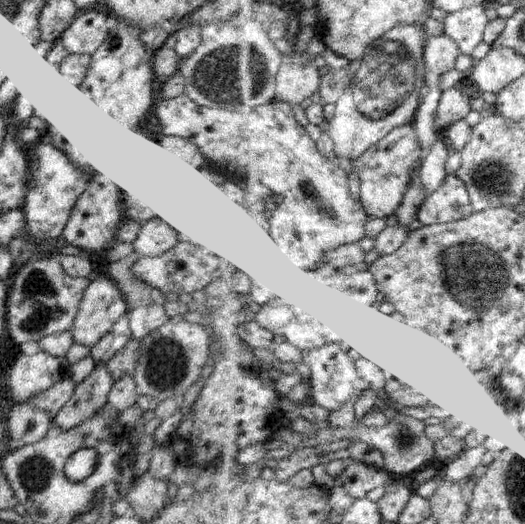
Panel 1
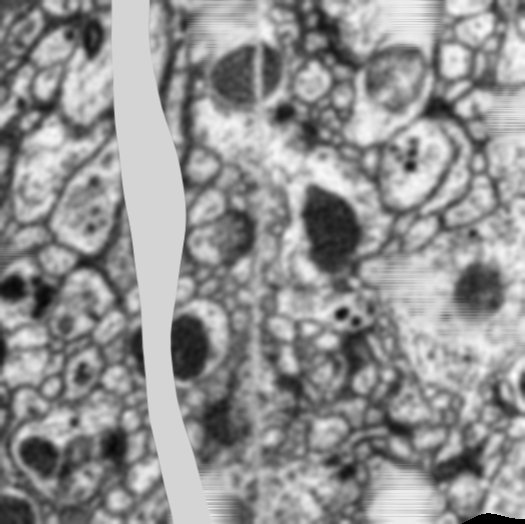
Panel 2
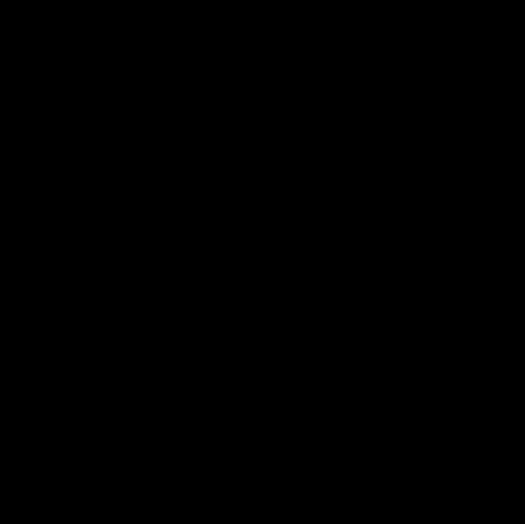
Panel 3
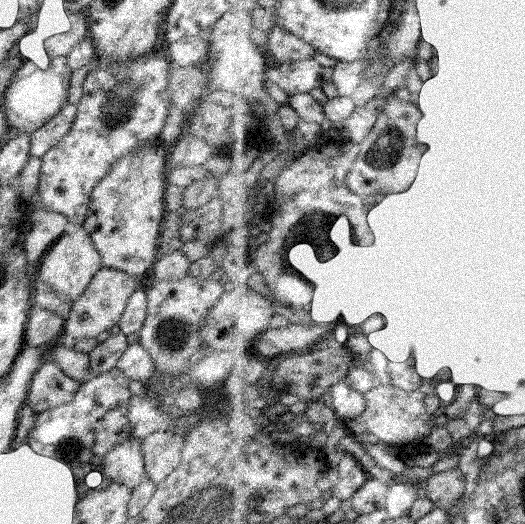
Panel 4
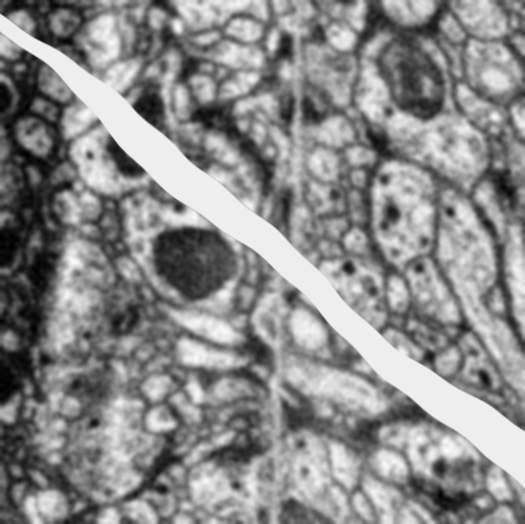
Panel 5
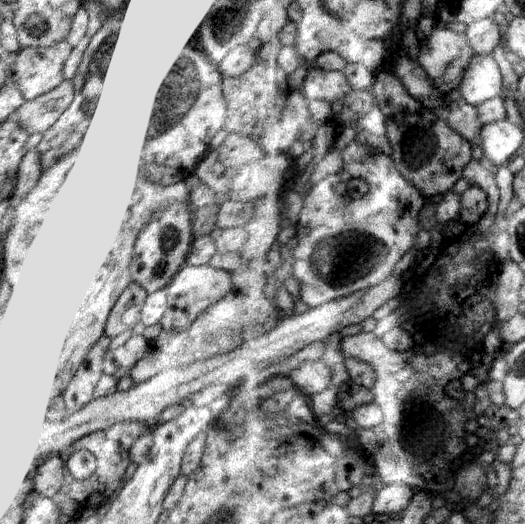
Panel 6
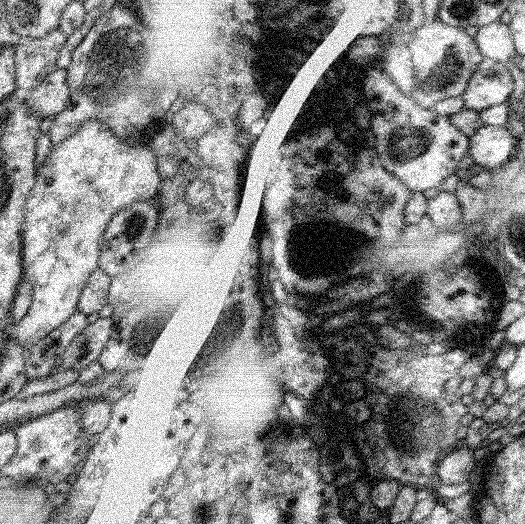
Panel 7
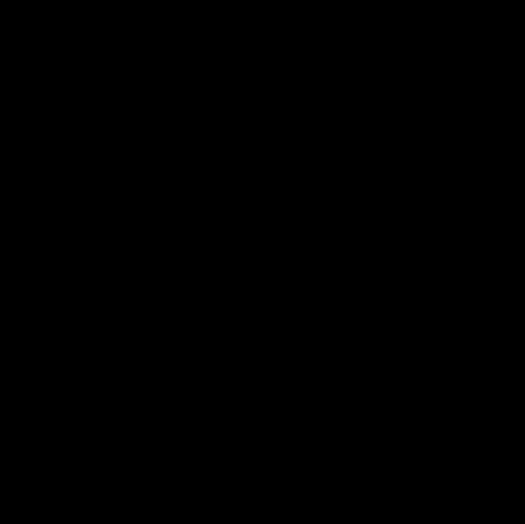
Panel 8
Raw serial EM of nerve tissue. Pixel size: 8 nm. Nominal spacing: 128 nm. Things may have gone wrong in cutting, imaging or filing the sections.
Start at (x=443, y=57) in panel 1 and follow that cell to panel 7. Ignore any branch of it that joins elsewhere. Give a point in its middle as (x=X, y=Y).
(x=493, y=86)

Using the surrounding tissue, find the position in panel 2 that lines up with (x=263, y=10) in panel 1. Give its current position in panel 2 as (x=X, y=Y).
(x=277, y=14)

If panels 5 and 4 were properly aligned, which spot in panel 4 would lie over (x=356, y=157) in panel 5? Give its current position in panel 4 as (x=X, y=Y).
(x=179, y=171)

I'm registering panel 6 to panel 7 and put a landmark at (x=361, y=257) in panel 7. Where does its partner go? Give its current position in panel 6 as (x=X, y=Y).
(x=378, y=264)

